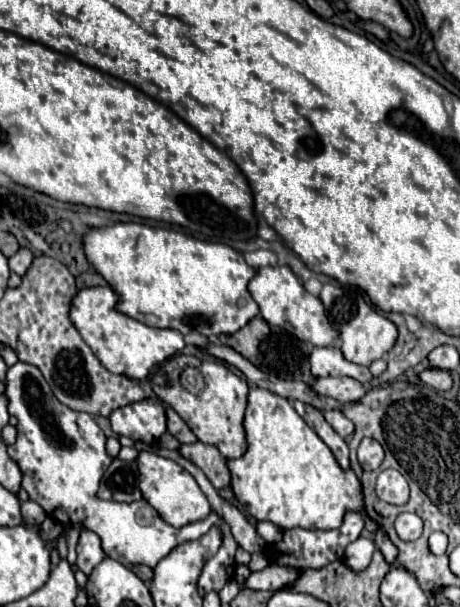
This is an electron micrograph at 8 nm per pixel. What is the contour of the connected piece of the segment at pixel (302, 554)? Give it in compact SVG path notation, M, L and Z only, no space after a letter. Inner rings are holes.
M346 513L342 527L332 529L332 531L308 531L308 529L288 529L284 531L284 539L276 545L268 547L268 555L272 561L280 565L290 565L294 569L320 569L332 561L338 561L344 557L344 549L360 537L360 531L364 529L364 513Z

